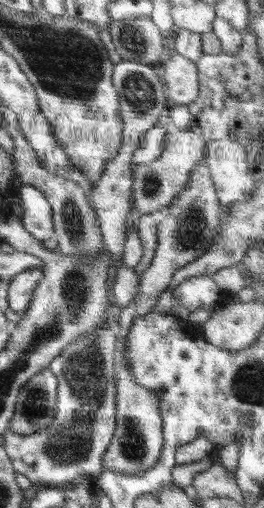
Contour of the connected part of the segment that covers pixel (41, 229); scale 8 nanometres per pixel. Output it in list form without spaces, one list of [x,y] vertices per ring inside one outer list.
[[[20,185],[18,195],[25,230],[42,242],[55,237],[53,214],[45,195],[33,185]]]

